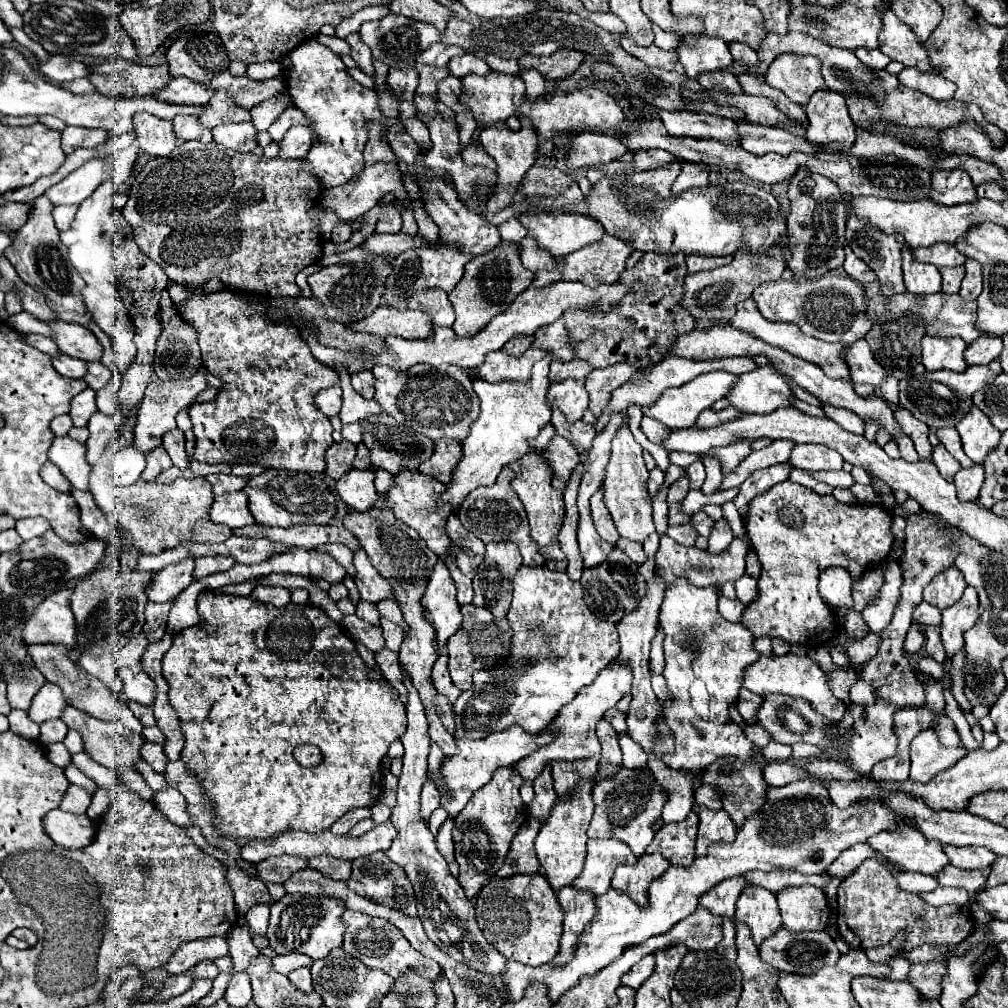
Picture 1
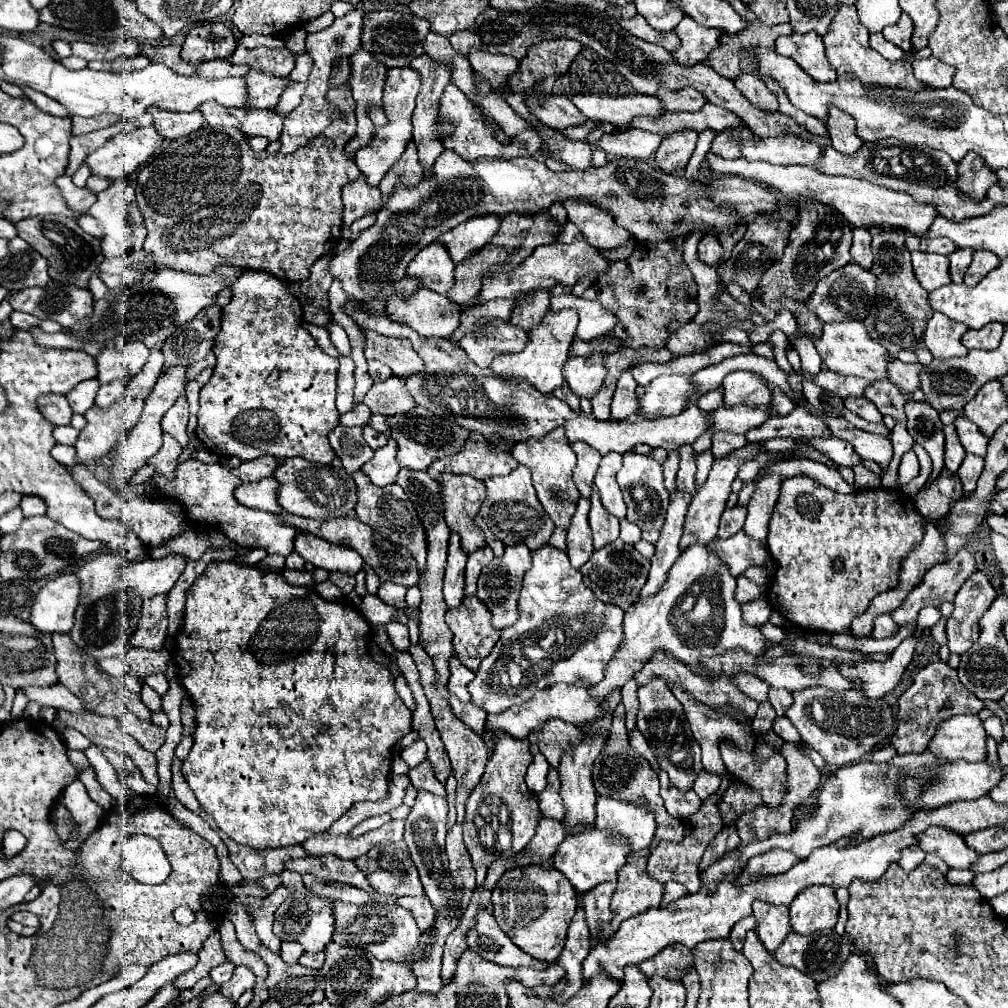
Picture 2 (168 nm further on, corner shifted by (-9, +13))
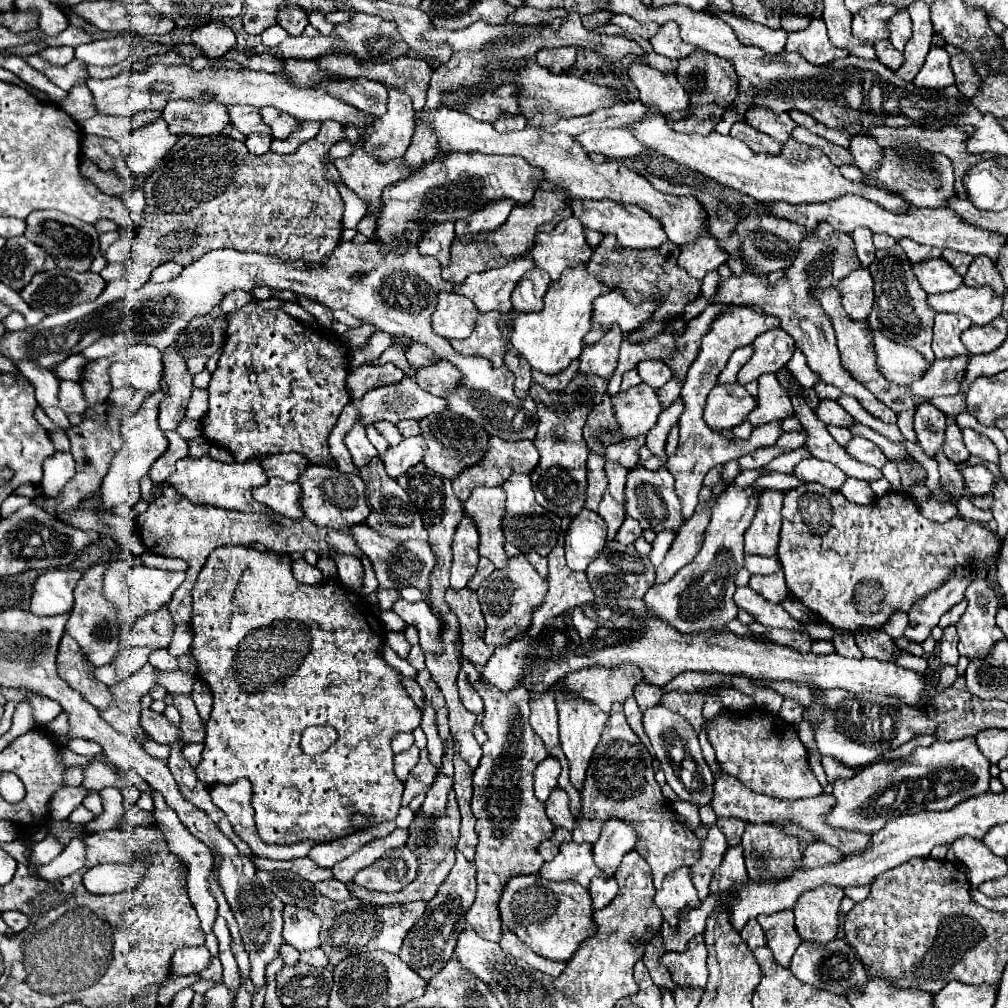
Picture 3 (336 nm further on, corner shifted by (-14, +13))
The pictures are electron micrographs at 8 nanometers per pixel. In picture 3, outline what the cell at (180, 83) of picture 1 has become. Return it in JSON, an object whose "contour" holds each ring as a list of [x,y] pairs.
{"contour":[[[228,52],[224,58],[242,64],[248,70],[280,72],[284,68],[284,60],[278,60],[278,56],[270,56],[270,52],[264,52],[264,54],[258,54],[258,56],[242,56],[242,54],[236,54],[236,52]]]}

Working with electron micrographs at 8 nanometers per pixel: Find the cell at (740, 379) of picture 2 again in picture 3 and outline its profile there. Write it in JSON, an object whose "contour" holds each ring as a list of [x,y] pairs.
{"contour":[[[740,384],[716,386],[708,394],[708,402],[704,408],[704,422],[716,430],[730,430],[732,426],[744,422],[744,416],[750,414],[756,406],[756,400],[746,392]]]}

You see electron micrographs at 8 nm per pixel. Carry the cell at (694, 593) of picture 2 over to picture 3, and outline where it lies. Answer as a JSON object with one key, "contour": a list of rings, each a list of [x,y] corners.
{"contour":[[[730,482],[726,492],[716,500],[706,528],[704,544],[698,556],[686,564],[670,582],[654,584],[644,602],[652,614],[666,620],[680,632],[696,632],[702,628],[726,628],[726,622],[736,618],[738,606],[732,596],[736,590],[736,574],[744,566],[744,532],[754,520],[760,494],[752,486],[736,486]]]}

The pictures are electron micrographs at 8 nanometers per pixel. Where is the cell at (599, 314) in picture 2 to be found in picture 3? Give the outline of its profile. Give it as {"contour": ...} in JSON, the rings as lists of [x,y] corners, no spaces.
{"contour":[[[612,290],[594,300],[592,320],[600,326],[618,324],[624,334],[638,330],[646,320],[650,320],[660,306],[660,298],[648,298],[642,304],[630,304],[622,292]]]}

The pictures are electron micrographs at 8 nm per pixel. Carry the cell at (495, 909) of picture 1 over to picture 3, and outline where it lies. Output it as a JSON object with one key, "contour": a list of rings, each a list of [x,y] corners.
{"contour":[[[538,874],[516,876],[500,900],[502,922],[538,956],[568,962],[578,944],[594,934],[592,898],[578,882],[550,882]]]}

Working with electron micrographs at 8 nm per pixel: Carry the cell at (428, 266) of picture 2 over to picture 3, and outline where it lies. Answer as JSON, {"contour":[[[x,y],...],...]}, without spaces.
{"contour":[[[448,220],[446,224],[436,224],[434,228],[426,228],[426,236],[422,238],[422,244],[418,244],[420,254],[434,256],[440,260],[442,266],[450,262],[450,246],[454,238],[454,222]]]}

